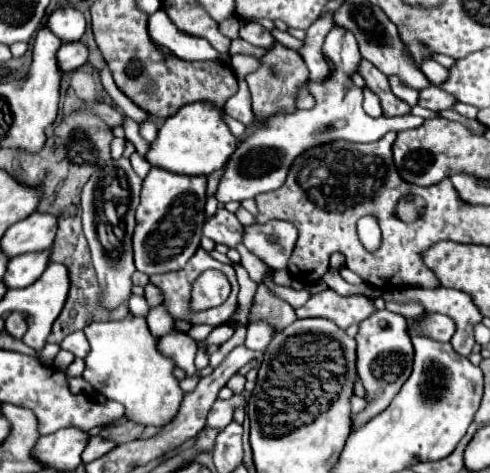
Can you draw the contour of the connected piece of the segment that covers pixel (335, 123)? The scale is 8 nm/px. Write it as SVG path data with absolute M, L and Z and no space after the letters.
M335 26L327 36L325 36L325 42L323 42L323 52L335 62L337 70L333 72L331 78L327 78L325 82L321 84L313 84L311 82L311 94L315 96L315 106L311 110L295 110L291 114L284 114L283 112L273 114L269 118L265 118L263 122L257 120L255 112L253 112L253 106L251 106L251 94L245 80L239 80L239 92L227 100L223 112L233 116L235 120L238 120L245 126L245 128L253 128L253 132L239 142L237 150L231 154L229 162L225 164L225 170L223 170L223 176L221 176L221 182L219 182L219 188L217 188L217 200L221 204L225 202L231 202L231 200L237 200L237 202L243 202L247 198L255 198L257 194L261 192L271 192L271 190L277 190L285 184L285 178L291 170L291 164L295 162L297 156L301 156L303 152L307 152L309 148L315 148L315 146L321 146L321 144L329 144L329 142L335 142L335 140L347 140L347 142L377 142L379 138L383 138L387 132L403 132L403 130L411 130L411 128L417 128L423 124L423 118L419 116L413 116L413 114L407 114L407 116L393 116L393 118L371 118L369 114L365 114L363 110L363 92L361 88L357 88L351 80L349 80L349 74L353 74L357 70L357 62L361 60L361 54L359 54L359 48L357 48L357 40L355 36L349 32L349 30L343 30L341 26Z

